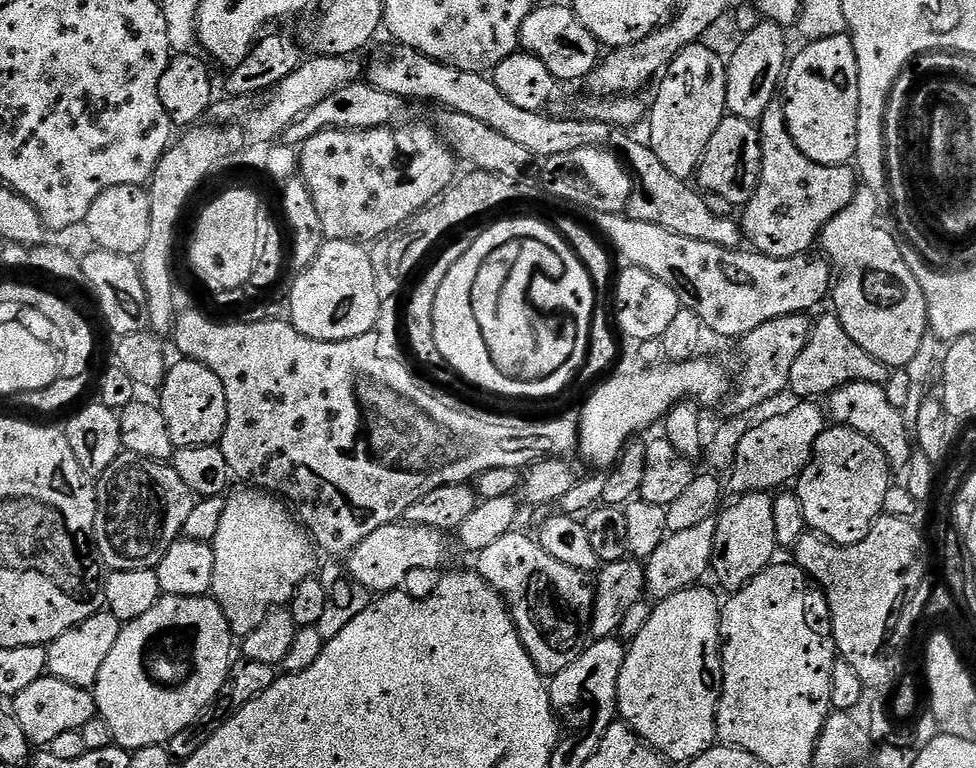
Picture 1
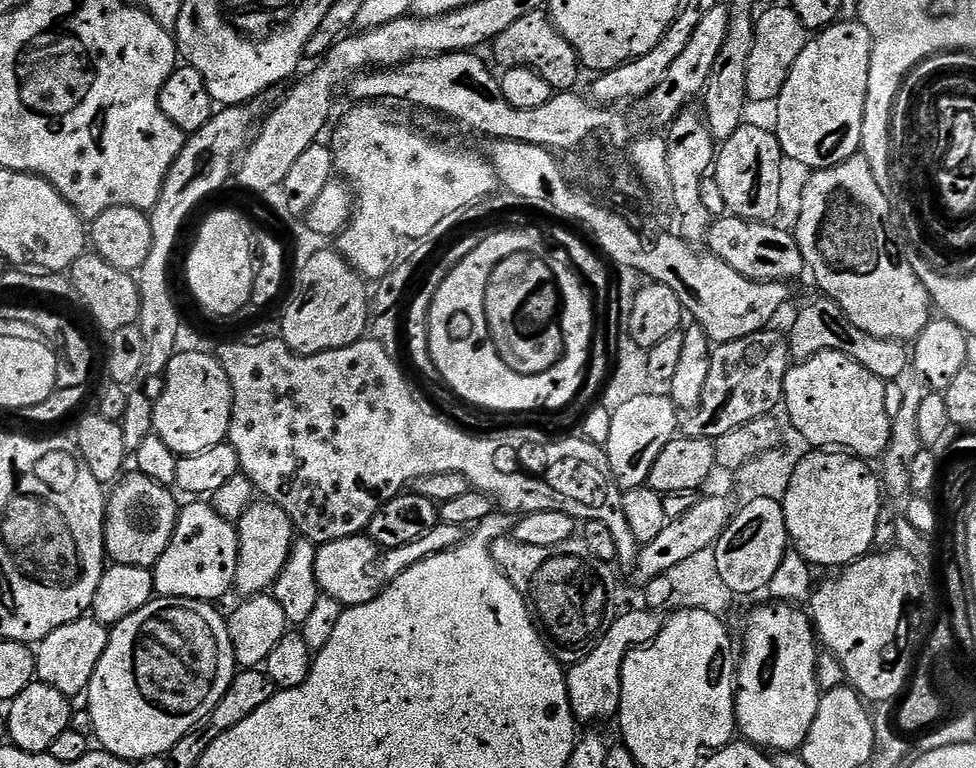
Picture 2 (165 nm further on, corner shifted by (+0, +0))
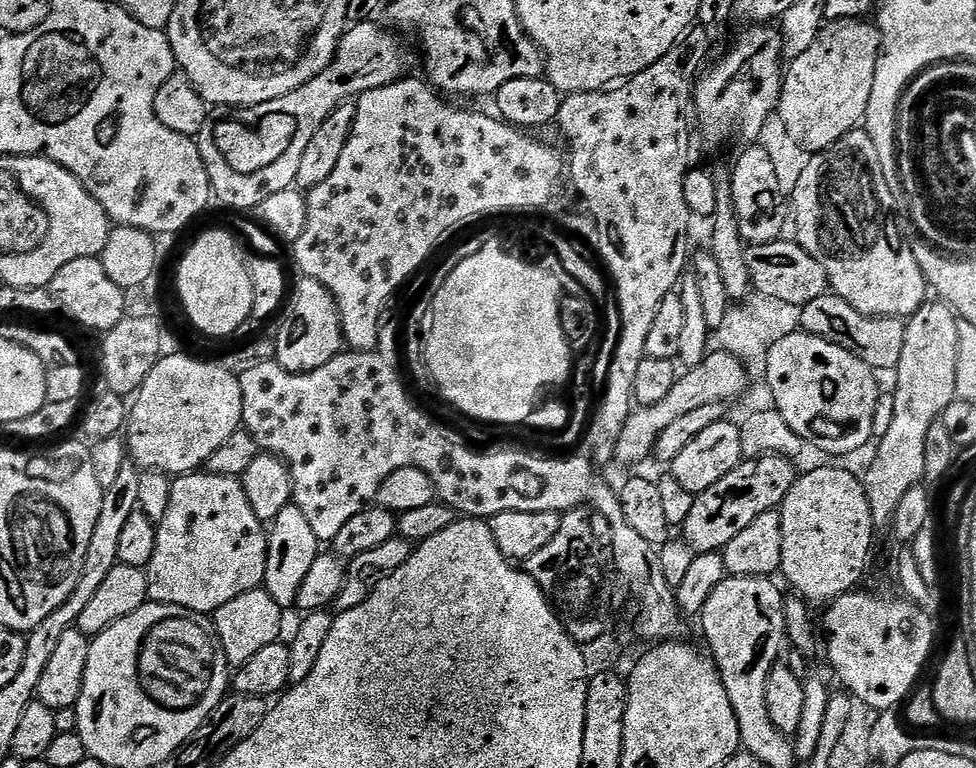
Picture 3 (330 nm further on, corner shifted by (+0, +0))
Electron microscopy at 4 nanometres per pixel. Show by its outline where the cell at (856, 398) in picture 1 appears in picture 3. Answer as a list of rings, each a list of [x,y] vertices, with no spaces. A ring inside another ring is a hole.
[[[803,330],[782,338],[782,342],[774,342],[770,346],[768,357],[762,362],[762,368],[768,375],[768,388],[772,391],[771,403],[776,411],[786,418],[790,430],[804,440],[805,445],[817,448],[828,456],[848,456],[851,452],[860,452],[868,443],[873,443],[875,406],[882,393],[876,385],[877,373],[862,358],[858,358],[850,350],[842,350],[842,346],[834,346],[834,342],[826,342],[814,334]]]

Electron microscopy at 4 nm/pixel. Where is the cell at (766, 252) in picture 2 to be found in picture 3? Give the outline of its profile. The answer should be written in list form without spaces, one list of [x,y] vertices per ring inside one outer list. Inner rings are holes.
[[[781,238],[772,243],[751,245],[746,248],[745,262],[753,291],[768,298],[781,299],[791,305],[804,307],[829,291],[826,272],[812,255],[794,240]]]

